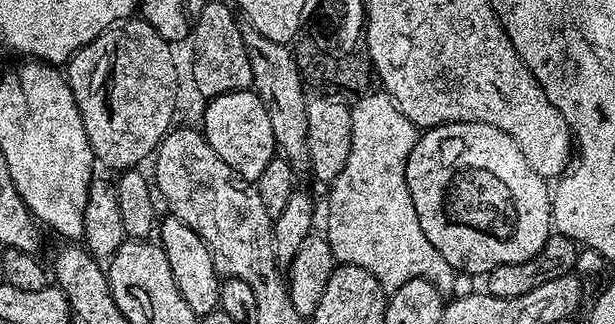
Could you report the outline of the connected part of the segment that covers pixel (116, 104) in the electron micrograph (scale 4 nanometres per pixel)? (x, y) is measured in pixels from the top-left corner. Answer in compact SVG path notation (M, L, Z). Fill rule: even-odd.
M127 19L111 25L92 43L78 50L64 69L64 76L70 82L88 143L99 166L107 165L113 171L130 171L142 160L157 150L163 137L170 132L174 121L174 104L178 101L178 69L174 66L171 42L164 40L153 27L143 19Z

